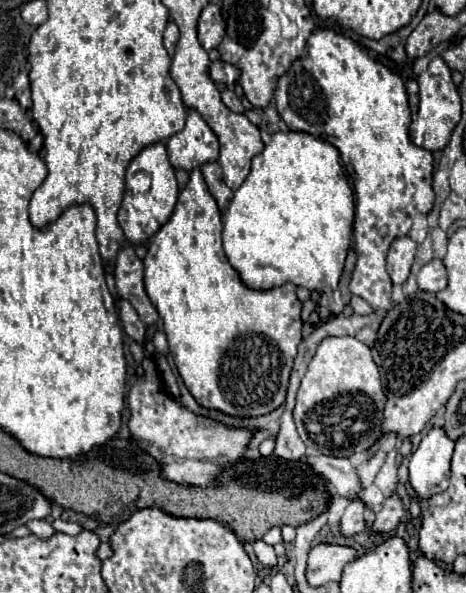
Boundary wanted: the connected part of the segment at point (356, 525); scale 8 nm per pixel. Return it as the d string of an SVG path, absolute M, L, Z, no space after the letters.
M350 500L346 506L346 512L340 520L340 532L344 536L354 536L364 530L364 508L366 504L362 500Z

